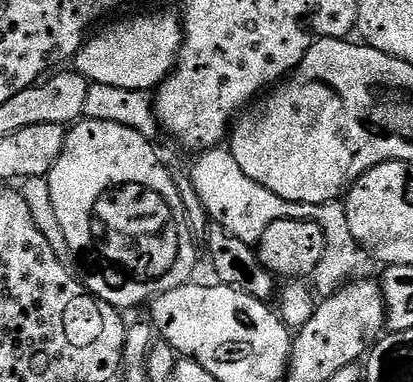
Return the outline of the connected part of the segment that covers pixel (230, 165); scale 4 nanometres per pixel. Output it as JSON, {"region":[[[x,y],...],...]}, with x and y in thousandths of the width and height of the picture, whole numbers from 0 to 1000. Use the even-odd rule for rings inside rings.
{"region":[[[528,382],[489,395],[487,408],[467,429],[467,442],[455,453],[472,487],[472,508],[482,508],[482,529],[496,542],[513,584],[547,599],[557,618],[581,634],[620,644],[637,618],[637,602],[656,592],[668,576],[751,576],[763,581],[787,605],[789,631],[806,634],[814,623],[826,639],[799,636],[792,670],[811,688],[845,691],[855,681],[860,649],[847,636],[845,594],[835,568],[833,531],[801,534],[736,534],[734,529],[695,529],[676,518],[676,508],[656,508],[646,487],[627,487],[627,476],[608,476],[588,445],[579,445],[579,424],[569,424],[564,401],[552,385]]]}

